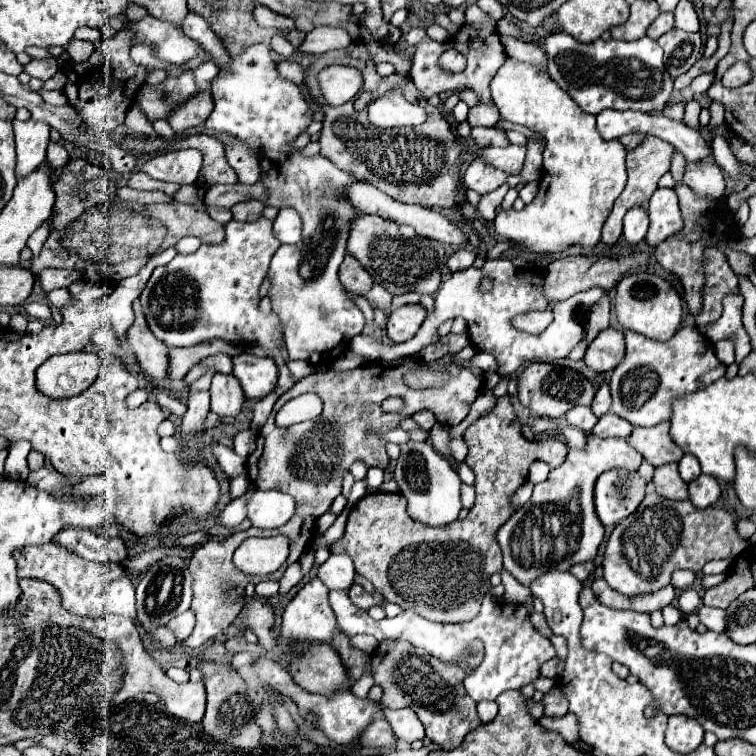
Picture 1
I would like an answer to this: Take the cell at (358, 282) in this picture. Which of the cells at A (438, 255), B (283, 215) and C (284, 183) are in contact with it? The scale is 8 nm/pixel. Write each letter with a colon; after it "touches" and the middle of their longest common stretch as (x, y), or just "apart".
A: touches (361, 265)
B: apart
C: touches (339, 279)

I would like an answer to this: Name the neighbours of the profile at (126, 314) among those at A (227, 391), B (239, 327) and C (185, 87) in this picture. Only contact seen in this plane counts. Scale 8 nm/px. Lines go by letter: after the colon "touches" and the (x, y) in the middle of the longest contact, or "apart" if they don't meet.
A: apart
B: touches (152, 272)
C: apart

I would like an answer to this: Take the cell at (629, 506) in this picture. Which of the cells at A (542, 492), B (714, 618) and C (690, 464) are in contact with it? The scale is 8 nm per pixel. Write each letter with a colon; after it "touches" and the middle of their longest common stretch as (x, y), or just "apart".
A: touches (594, 490)
B: apart
C: apart

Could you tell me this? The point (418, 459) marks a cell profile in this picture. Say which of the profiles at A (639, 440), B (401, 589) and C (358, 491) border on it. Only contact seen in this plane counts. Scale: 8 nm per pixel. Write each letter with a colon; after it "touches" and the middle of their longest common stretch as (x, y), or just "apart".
A: apart
B: touches (420, 520)
C: apart

